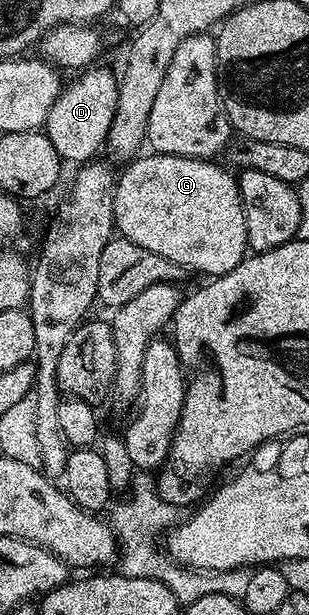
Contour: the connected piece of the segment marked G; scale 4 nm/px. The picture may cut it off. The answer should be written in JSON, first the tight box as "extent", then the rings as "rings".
{"extent":[114,155,249,278],"rings":[[[147,155],[133,159],[125,167],[129,168],[119,173],[114,194],[115,231],[130,242],[180,264],[185,270],[193,268],[201,272],[204,278],[215,278],[234,270],[234,266],[241,264],[249,251],[246,214],[237,177],[227,167],[219,168],[211,159]]]}

